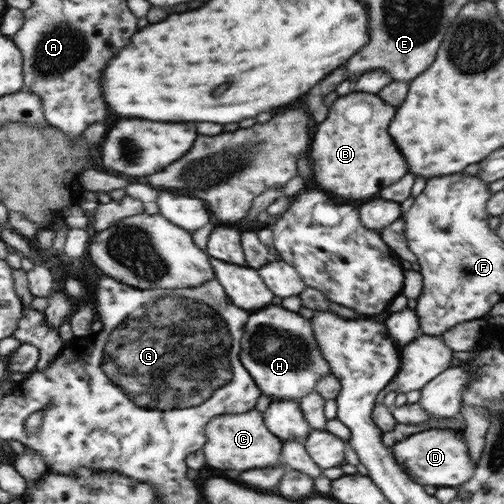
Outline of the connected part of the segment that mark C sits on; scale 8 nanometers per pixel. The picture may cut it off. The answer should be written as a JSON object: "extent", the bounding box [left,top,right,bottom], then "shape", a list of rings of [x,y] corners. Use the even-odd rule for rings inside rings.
{"extent":[205,408,285,472],"shape":[[[255,408],[249,412],[243,412],[243,414],[217,416],[208,425],[207,436],[211,436],[211,440],[207,440],[207,448],[205,448],[207,462],[219,470],[245,472],[251,468],[279,466],[283,461],[281,452],[285,441],[267,428],[263,413]]]}

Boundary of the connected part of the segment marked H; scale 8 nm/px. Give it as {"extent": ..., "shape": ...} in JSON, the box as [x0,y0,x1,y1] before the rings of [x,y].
{"extent":[241,305,332,401],"shape":[[[281,305],[265,307],[249,317],[242,340],[241,362],[254,377],[262,394],[271,401],[299,401],[317,391],[317,384],[323,376],[332,374],[311,322],[312,319],[303,318]]]}

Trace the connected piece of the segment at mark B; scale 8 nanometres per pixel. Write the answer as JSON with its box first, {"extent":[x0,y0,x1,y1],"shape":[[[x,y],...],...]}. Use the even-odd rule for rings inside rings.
{"extent":[311,90,407,200],"shape":[[[352,90],[345,96],[339,96],[333,102],[329,118],[323,124],[319,124],[319,130],[315,134],[315,144],[311,144],[313,172],[315,172],[317,182],[323,186],[323,190],[337,194],[341,198],[347,198],[347,200],[363,200],[379,192],[381,186],[387,188],[389,184],[397,182],[407,172],[405,160],[401,158],[401,154],[397,152],[395,144],[391,142],[387,134],[387,124],[391,122],[395,108],[391,104],[383,104],[379,96]]]}

